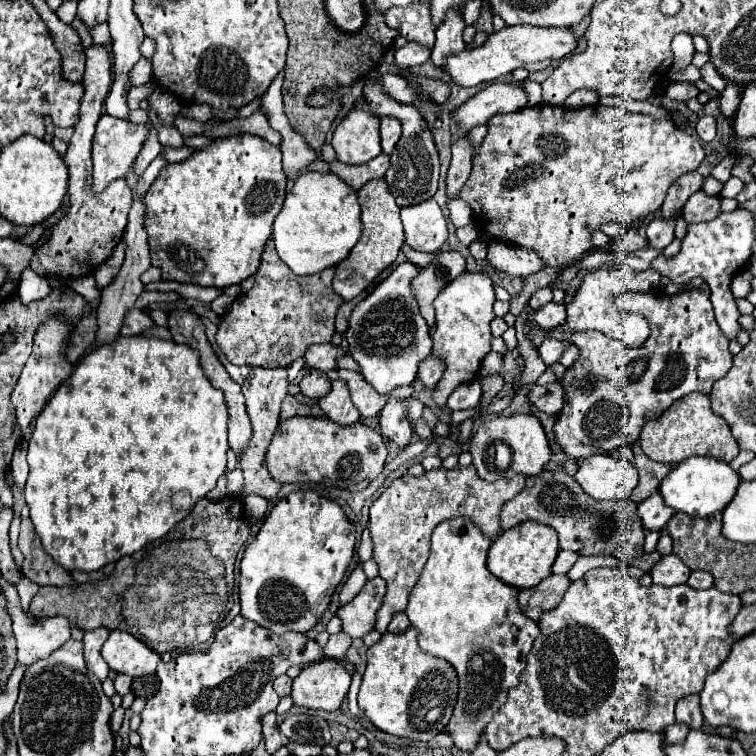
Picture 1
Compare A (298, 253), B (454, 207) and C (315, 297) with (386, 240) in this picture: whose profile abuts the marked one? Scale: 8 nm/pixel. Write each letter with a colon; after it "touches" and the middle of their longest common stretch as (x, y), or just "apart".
A: touches (362, 229)
B: apart
C: touches (332, 286)

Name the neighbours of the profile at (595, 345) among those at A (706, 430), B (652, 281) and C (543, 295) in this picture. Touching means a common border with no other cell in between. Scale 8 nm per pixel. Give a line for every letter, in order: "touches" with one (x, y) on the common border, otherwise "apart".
A: touches (668, 407)
B: touches (625, 314)
C: apart

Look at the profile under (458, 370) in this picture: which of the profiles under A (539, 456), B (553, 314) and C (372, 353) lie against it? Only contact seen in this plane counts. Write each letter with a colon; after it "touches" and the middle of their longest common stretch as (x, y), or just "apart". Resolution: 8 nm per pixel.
A: apart
B: apart
C: touches (431, 344)

